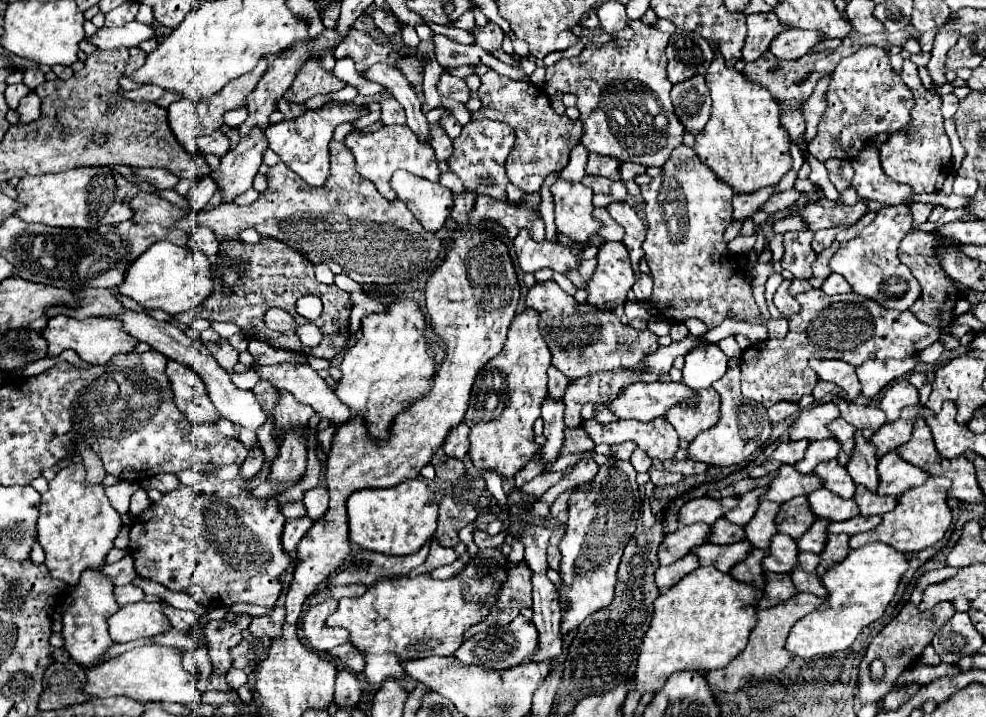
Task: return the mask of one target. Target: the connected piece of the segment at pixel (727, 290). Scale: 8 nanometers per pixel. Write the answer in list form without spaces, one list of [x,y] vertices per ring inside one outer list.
[[[685,144],[677,146],[669,160],[663,164],[663,172],[653,178],[651,184],[641,186],[641,196],[645,200],[645,220],[647,220],[647,238],[643,242],[645,260],[653,276],[653,294],[647,300],[659,316],[665,320],[685,322],[689,318],[699,318],[707,328],[719,326],[725,318],[735,318],[739,322],[763,324],[761,310],[753,300],[751,284],[747,270],[741,264],[739,256],[733,256],[727,248],[723,232],[731,222],[733,190],[717,180],[713,170],[705,166],[693,148]]]

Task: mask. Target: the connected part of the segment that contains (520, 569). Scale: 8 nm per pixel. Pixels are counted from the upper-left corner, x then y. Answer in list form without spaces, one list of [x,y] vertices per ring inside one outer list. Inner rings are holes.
[[[525,562],[509,570],[509,578],[503,584],[503,590],[499,592],[499,598],[495,606],[491,608],[491,614],[471,630],[467,630],[465,638],[471,638],[477,632],[483,632],[491,624],[507,624],[511,622],[519,610],[531,608],[531,572]]]

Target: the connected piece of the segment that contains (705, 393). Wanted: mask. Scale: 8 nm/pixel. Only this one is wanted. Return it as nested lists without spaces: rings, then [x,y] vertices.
[[[713,388],[697,392],[697,400],[685,407],[675,406],[665,414],[665,418],[677,430],[679,438],[693,440],[695,434],[715,426],[719,420],[719,394]]]

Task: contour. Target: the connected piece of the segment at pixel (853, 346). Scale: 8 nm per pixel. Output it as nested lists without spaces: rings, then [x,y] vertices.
[[[809,290],[797,294],[795,300],[801,304],[801,312],[789,318],[789,334],[781,342],[753,344],[741,356],[743,398],[755,400],[765,408],[781,400],[799,402],[803,394],[811,394],[817,382],[817,374],[807,364],[811,358],[845,360],[853,366],[861,366],[871,358],[907,358],[931,346],[941,336],[933,326],[923,326],[909,310],[883,310],[875,304],[873,314],[873,302],[855,292],[827,296],[823,290]]]

